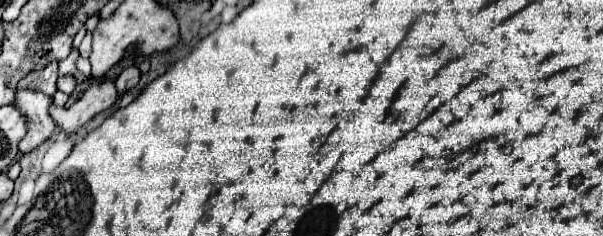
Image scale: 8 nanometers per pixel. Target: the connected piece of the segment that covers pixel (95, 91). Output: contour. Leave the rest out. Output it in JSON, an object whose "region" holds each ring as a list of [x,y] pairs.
{"region":[[[91,80],[85,94],[69,108],[51,108],[51,116],[55,118],[55,124],[65,132],[73,134],[79,128],[83,128],[85,122],[89,122],[99,112],[109,110],[117,100],[117,90],[113,80]]]}

